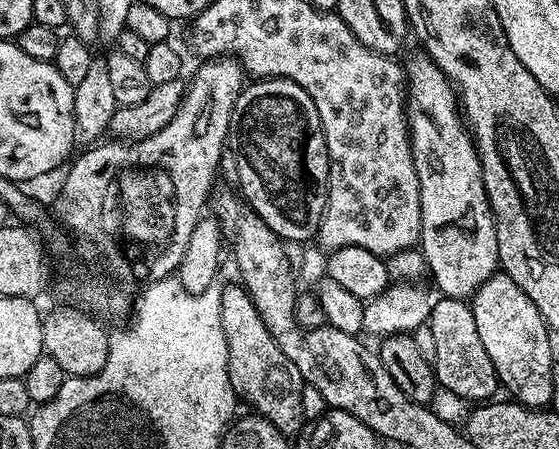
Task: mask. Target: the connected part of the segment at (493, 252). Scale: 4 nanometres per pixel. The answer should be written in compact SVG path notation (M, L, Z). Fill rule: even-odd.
M458 110L413 111L407 115L409 121L409 144L415 161L415 173L419 177L419 205L421 206L421 242L419 250L425 256L428 274L433 283L447 299L468 300L477 292L479 285L498 274L499 245L495 237L493 210L483 185L481 162L477 156L477 145L467 132Z

